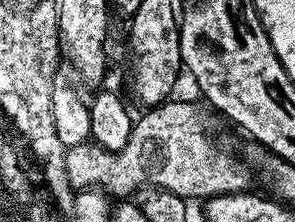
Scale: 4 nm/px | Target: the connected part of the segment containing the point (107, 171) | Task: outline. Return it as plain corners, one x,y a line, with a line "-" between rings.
169,99
158,106
149,108
140,119
134,121
132,135
129,142
121,148
120,152
110,152
93,141
84,144
71,145
65,155
65,170
72,171
69,182
76,191
86,188
100,188
116,199
126,199
133,196
135,191
149,185
151,188
160,188
172,191
187,201
198,197
209,199
220,194
247,192
252,181
251,168
232,154
220,149
207,136
211,133
218,115
205,100
176,101

